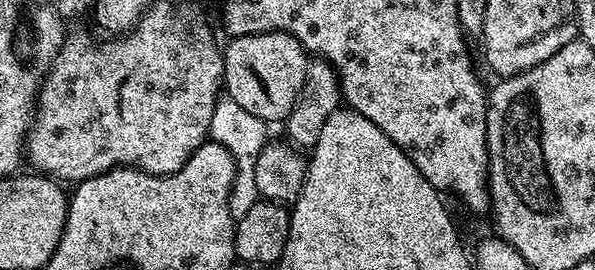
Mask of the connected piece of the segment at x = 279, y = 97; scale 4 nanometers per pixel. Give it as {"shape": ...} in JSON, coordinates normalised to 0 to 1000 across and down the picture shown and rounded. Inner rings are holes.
{"shape":[[[477,111],[442,126],[403,126],[385,144],[373,207],[373,300],[378,344],[403,400],[449,459],[472,456],[487,426],[497,356],[514,293],[518,193]]]}

